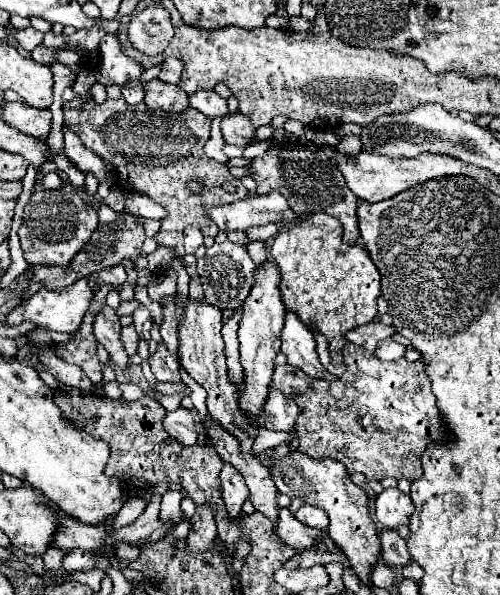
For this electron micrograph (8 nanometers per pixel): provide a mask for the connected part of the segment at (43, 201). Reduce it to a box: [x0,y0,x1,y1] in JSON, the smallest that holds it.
[19,188,97,266]

